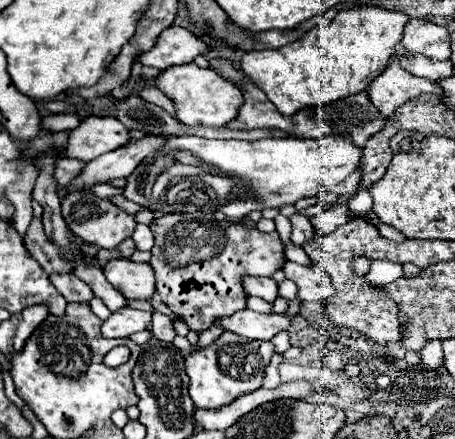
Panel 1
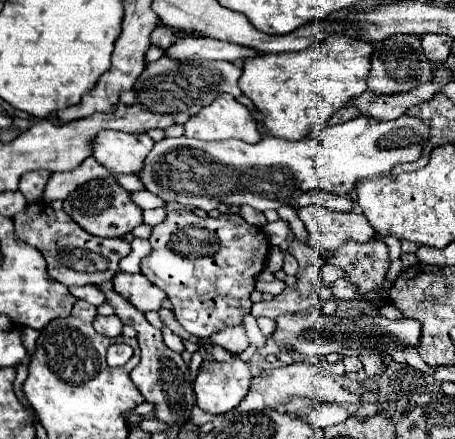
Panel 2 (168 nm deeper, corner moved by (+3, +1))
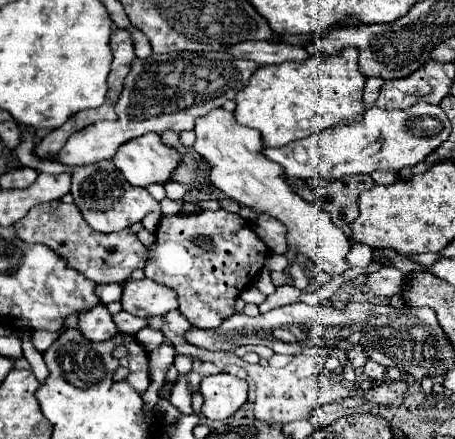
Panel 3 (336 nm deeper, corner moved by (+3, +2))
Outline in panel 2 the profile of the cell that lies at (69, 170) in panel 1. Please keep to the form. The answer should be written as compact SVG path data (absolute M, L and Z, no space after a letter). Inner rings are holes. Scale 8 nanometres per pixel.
M31 171L23 175L19 183L19 191L25 195L29 203L43 203L43 189L51 177L51 171Z

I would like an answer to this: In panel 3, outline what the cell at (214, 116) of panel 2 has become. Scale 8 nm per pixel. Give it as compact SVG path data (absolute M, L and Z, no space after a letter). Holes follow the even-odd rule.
M219 108L207 114L207 118L199 118L199 122L195 122L195 134L197 140L193 148L211 164L213 186L225 192L231 200L243 206L251 206L253 210L269 214L281 224L285 224L287 246L293 248L297 254L303 254L309 260L313 260L323 272L339 276L351 268L345 258L351 250L347 234L331 222L329 214L323 208L309 204L289 188L289 184L283 178L283 166L263 156L263 140L259 130L241 126L239 122L235 122L233 112Z

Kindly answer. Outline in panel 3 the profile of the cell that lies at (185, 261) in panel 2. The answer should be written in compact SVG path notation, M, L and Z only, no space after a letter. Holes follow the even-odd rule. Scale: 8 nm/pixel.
M201 210L199 214L173 214L163 216L157 232L155 244L149 246L151 262L145 266L145 276L161 282L177 292L179 312L193 324L203 328L215 328L223 318L235 314L235 298L255 280L257 272L263 268L263 262L269 254L269 248L263 240L257 238L253 228L239 216L227 210Z

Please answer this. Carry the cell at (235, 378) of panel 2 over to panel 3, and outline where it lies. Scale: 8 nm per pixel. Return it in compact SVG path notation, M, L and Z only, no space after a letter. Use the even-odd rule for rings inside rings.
M215 374L215 376L207 376L201 380L201 394L205 398L203 402L203 414L209 420L225 420L229 416L233 416L245 402L247 402L247 382L239 380L237 376L231 374Z

